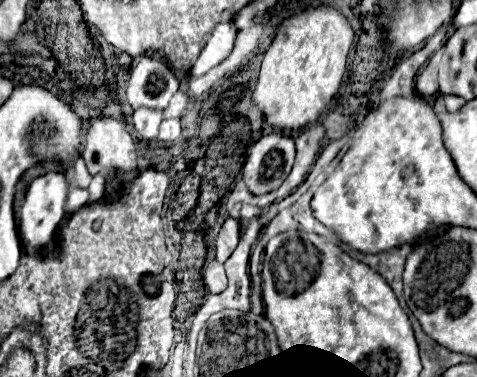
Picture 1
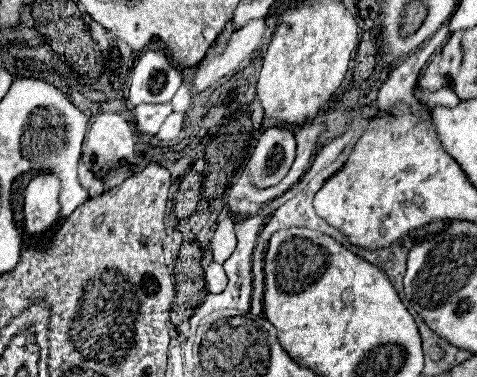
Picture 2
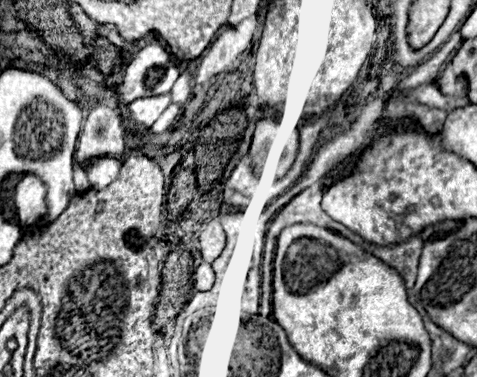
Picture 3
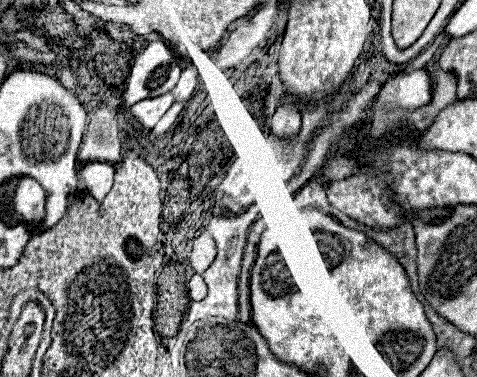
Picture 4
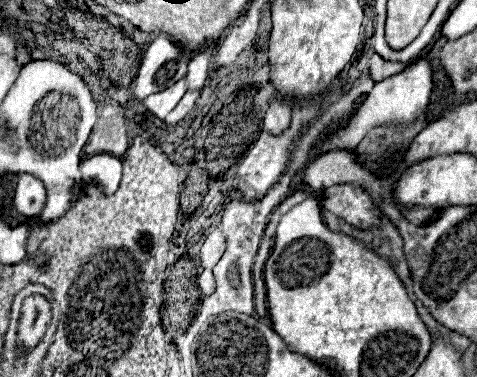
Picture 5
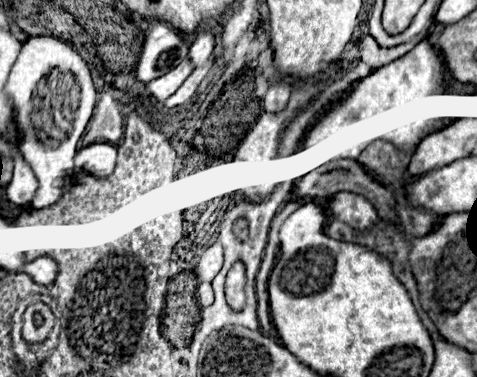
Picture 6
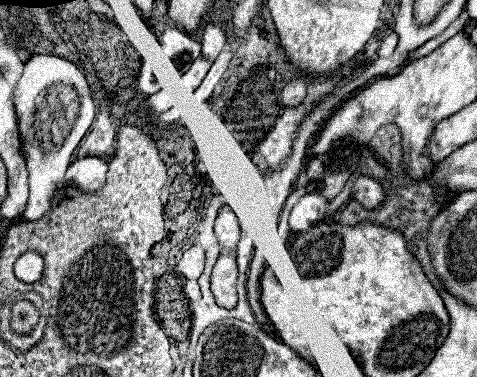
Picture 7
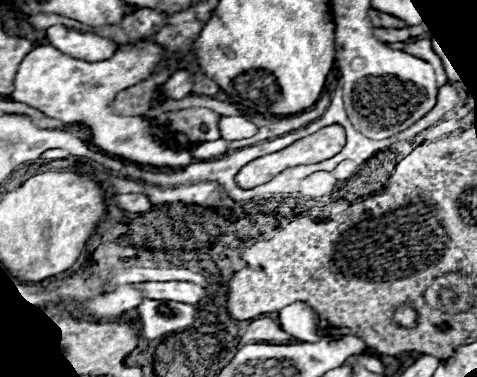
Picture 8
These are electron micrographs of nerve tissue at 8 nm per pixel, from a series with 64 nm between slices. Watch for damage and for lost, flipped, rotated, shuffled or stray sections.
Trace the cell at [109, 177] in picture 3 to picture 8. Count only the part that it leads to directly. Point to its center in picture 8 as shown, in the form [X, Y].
[298, 319]

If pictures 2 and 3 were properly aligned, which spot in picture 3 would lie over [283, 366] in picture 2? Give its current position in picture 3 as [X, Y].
[294, 368]

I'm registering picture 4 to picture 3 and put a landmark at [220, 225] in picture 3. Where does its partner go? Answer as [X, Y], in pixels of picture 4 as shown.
[211, 236]

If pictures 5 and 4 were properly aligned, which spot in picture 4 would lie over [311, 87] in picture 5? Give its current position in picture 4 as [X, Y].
[322, 81]

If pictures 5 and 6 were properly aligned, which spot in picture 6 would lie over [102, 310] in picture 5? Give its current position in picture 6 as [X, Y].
[105, 320]

